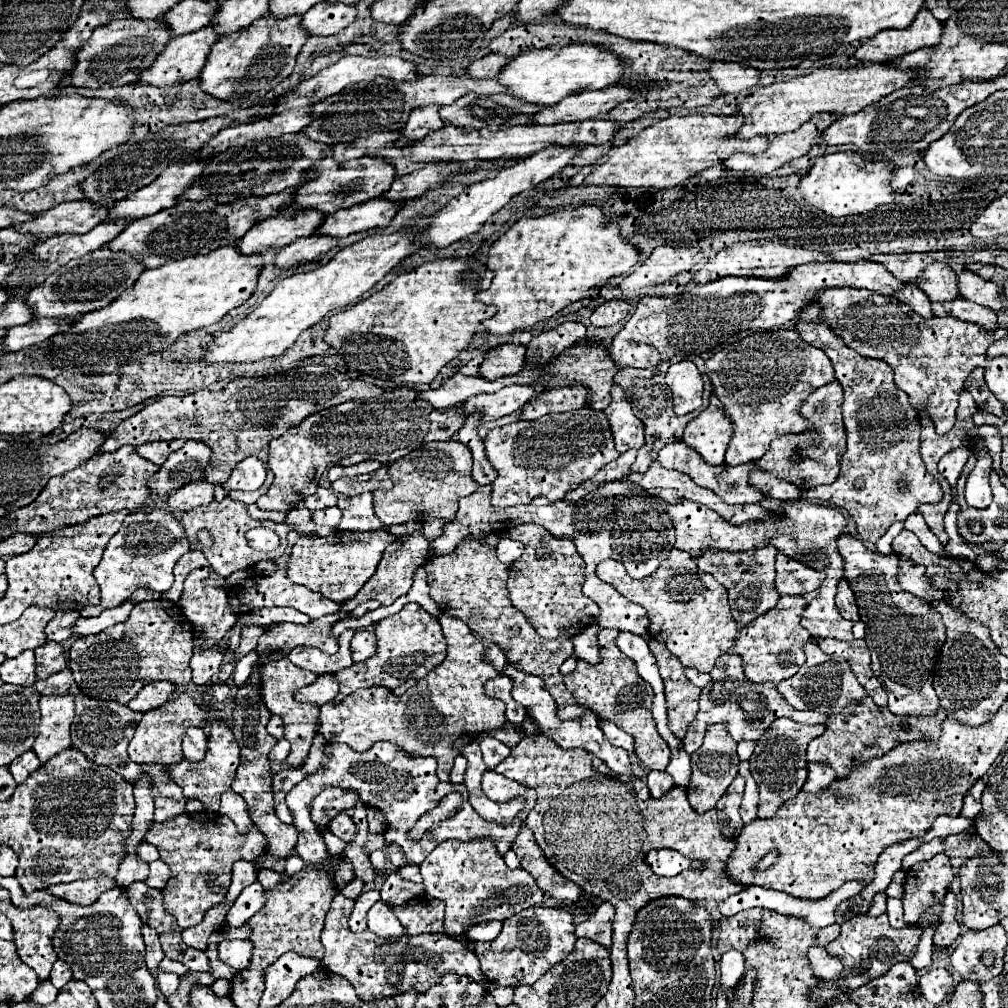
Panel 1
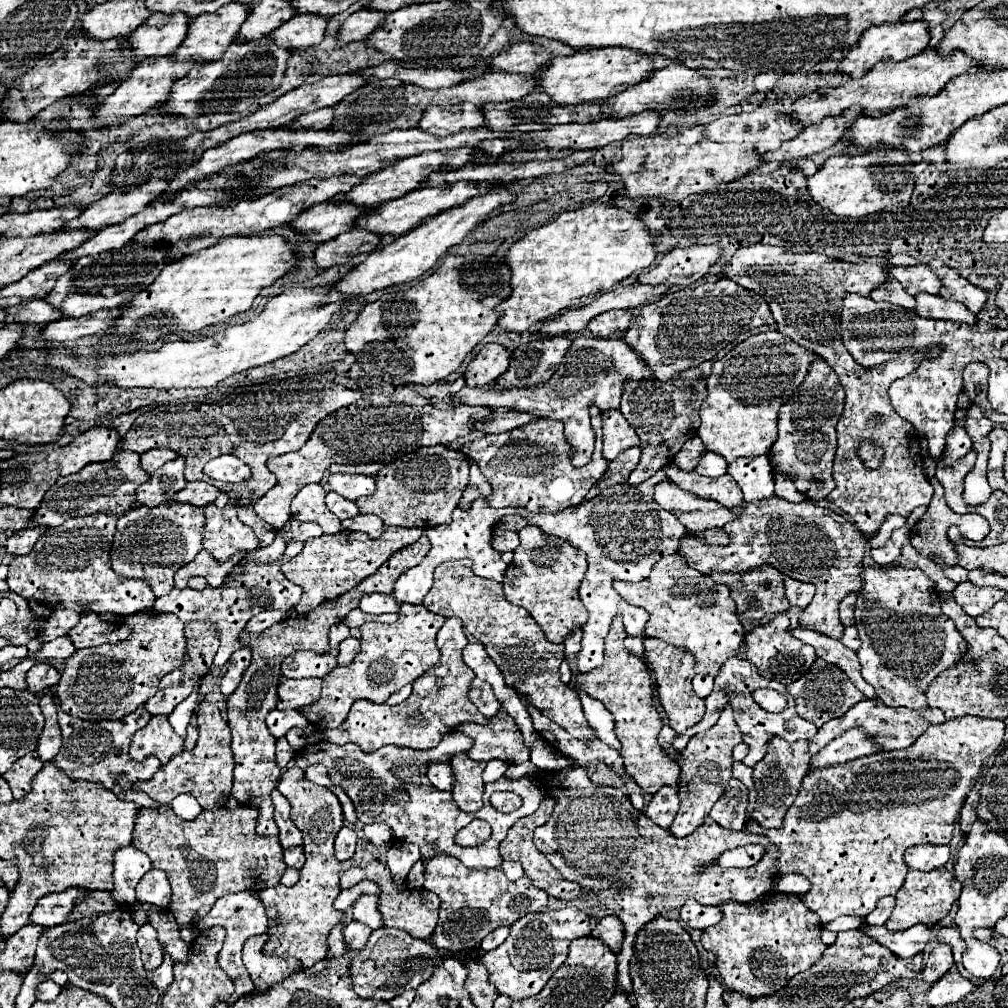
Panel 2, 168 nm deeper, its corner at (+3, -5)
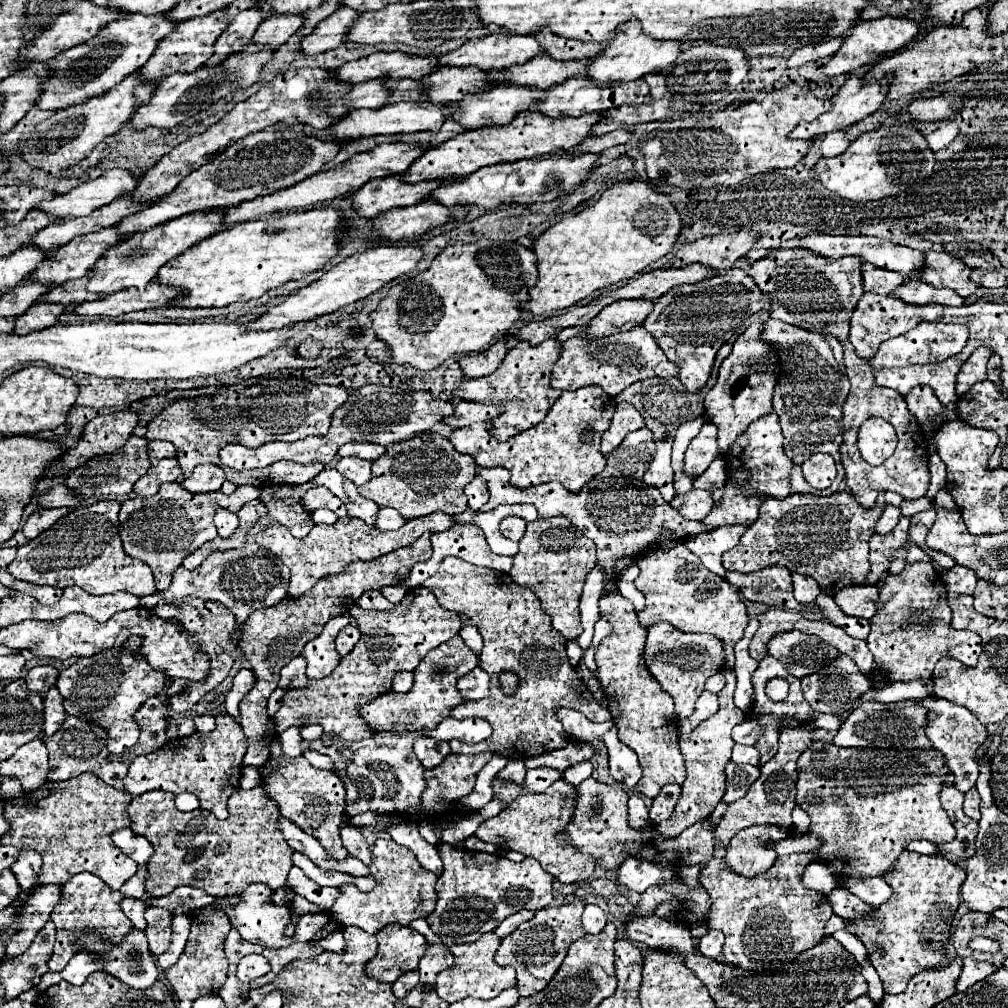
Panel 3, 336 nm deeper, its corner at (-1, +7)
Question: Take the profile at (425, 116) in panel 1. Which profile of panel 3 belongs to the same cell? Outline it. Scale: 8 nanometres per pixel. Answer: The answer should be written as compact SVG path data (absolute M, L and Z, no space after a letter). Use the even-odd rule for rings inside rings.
M491 86L479 94L467 94L463 102L455 102L451 118L457 120L467 130L483 128L493 124L507 124L521 110L527 110L531 102L543 98L539 88L519 88L519 86Z

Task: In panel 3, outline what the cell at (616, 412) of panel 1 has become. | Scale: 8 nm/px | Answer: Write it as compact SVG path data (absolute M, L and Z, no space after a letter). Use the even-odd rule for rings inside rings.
M619 402L617 408L615 408L613 422L611 422L609 430L601 438L601 452L603 454L613 452L629 432L639 430L643 426L645 426L643 416L633 406L629 406L627 402Z

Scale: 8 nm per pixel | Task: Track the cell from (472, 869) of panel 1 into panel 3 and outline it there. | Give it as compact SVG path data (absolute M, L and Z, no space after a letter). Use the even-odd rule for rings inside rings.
M439 842L437 850L443 860L443 872L435 886L439 898L435 910L425 920L445 946L475 942L483 934L493 932L509 914L539 910L553 900L553 876L547 874L535 858L525 858L517 864L499 854L469 852L445 842Z

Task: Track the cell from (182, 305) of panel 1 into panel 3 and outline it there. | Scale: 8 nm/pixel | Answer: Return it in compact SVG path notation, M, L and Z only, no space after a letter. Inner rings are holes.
M313 208L279 218L269 216L235 224L199 242L199 246L191 246L187 254L179 254L179 258L167 262L167 266L159 270L155 282L183 290L179 298L169 302L169 306L177 308L209 308L247 302L261 298L267 290L287 280L299 280L319 270L335 256L339 230L341 220L333 208Z

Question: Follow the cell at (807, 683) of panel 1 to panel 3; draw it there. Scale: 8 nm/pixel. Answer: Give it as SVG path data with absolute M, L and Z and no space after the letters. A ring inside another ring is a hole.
M839 654L829 666L821 668L819 672L815 674L809 674L805 678L801 678L801 686L803 686L803 696L807 698L807 702L811 704L813 710L819 710L819 712L835 712L835 714L841 714L845 710L851 708L851 704L863 694L867 692L873 682L869 676L863 676L855 662L843 654Z

